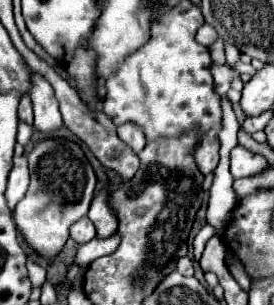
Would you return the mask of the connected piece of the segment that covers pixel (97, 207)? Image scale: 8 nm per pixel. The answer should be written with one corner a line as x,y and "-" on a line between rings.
101,191
89,209
89,219
93,221
95,229
97,229
97,237
105,239
111,237
117,231
117,219
113,219
113,215
109,215
109,207
105,207
105,195
109,195
109,191

